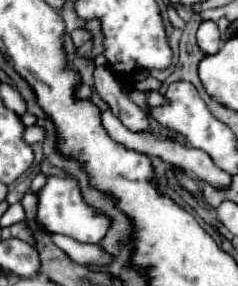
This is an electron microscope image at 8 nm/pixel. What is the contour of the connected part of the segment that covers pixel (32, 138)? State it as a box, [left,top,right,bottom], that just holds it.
[23,127,45,143]

